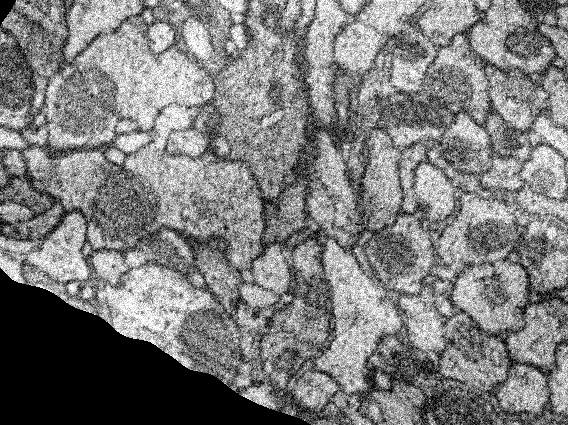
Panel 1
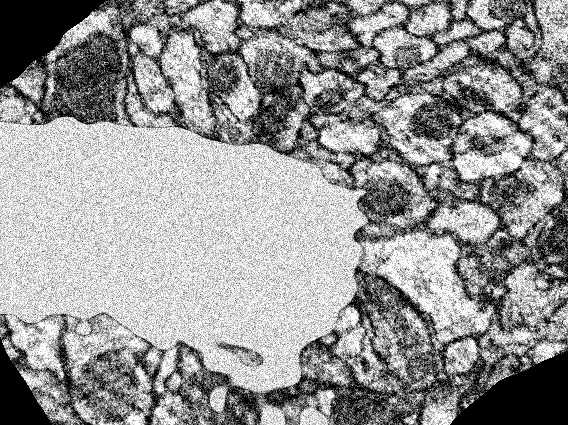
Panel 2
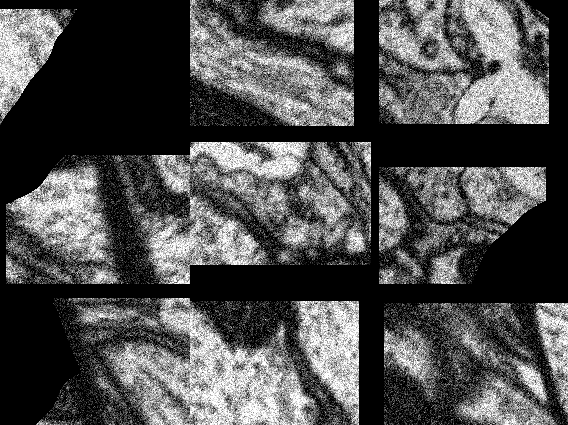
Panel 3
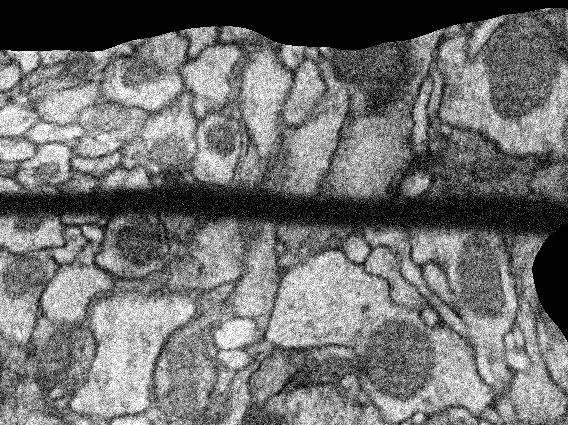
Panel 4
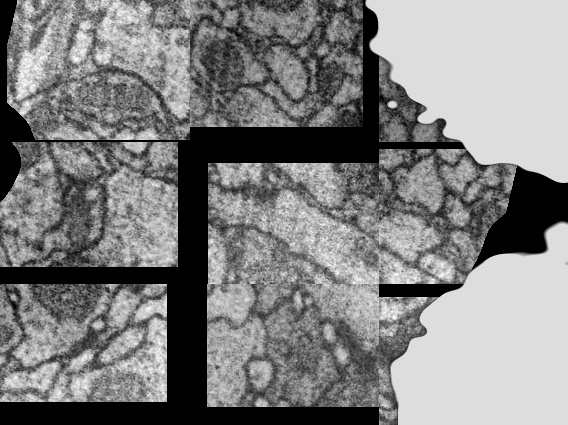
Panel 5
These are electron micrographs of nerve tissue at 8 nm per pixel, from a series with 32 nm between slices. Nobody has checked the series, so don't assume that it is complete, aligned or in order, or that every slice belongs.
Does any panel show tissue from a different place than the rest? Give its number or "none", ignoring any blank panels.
3

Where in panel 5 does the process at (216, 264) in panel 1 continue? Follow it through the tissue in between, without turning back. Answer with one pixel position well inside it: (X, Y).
(78, 163)

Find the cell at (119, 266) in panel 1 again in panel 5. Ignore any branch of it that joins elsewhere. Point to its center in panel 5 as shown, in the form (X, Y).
(18, 252)

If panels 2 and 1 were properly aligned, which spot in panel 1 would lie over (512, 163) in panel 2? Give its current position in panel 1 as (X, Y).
(490, 325)

